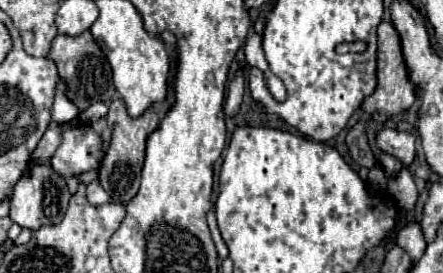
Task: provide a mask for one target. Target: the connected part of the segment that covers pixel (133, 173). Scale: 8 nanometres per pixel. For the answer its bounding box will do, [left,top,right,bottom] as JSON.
[100,99,160,205]

